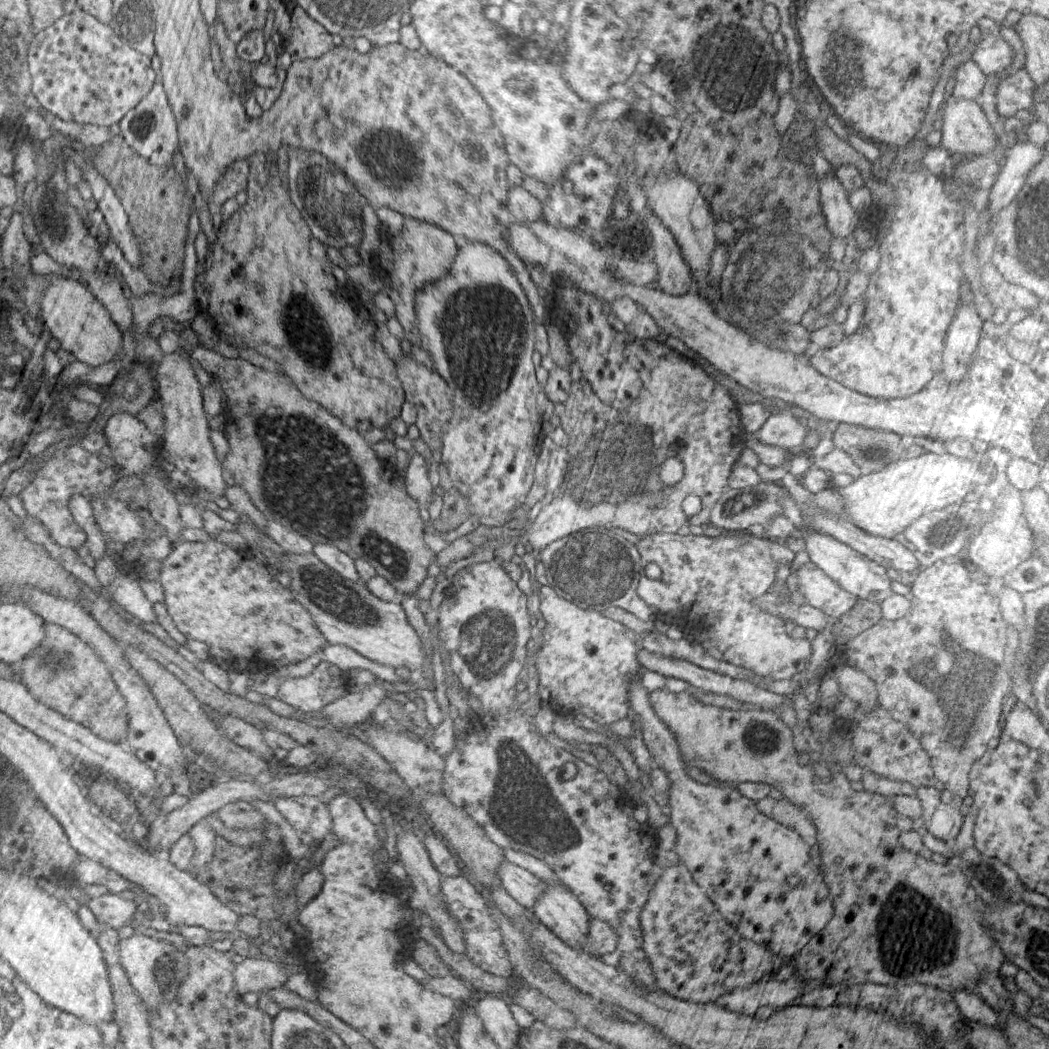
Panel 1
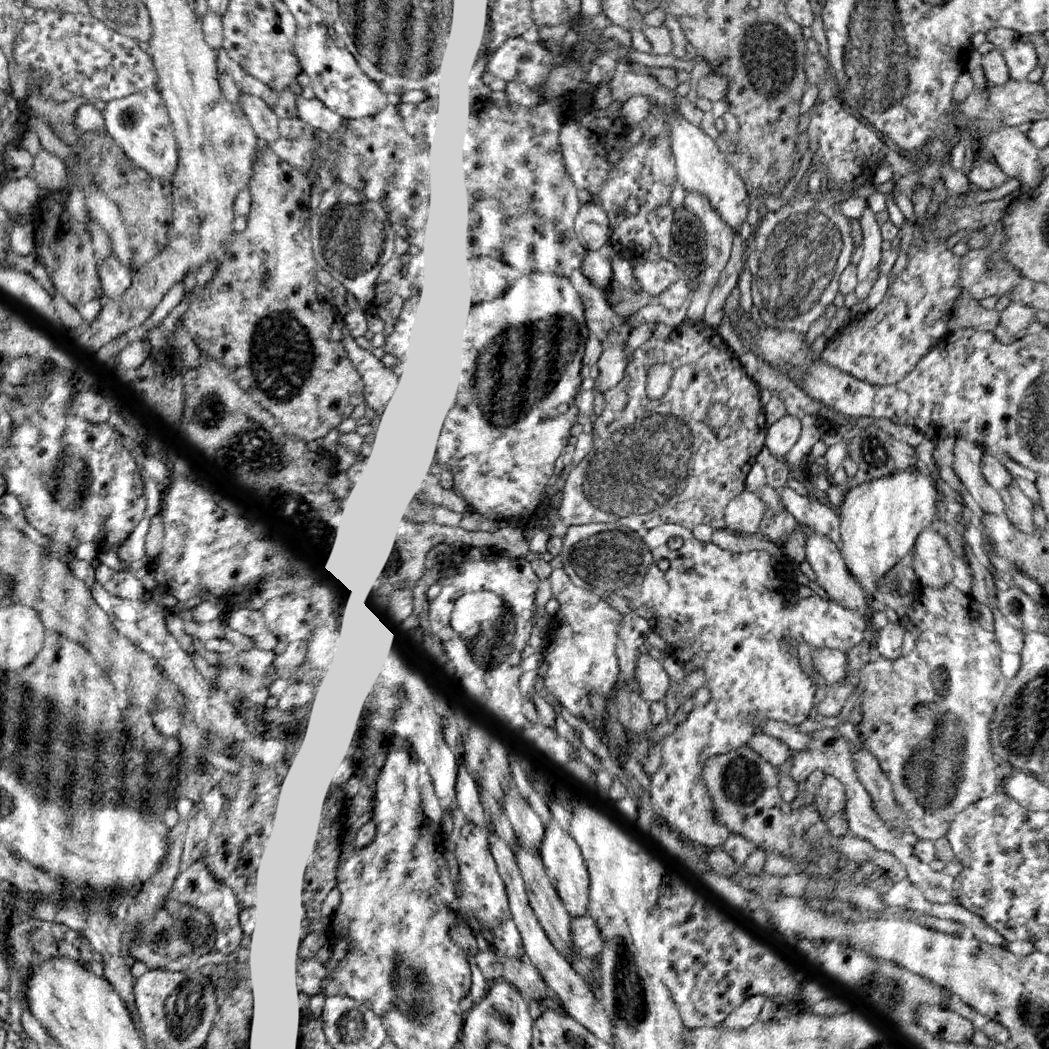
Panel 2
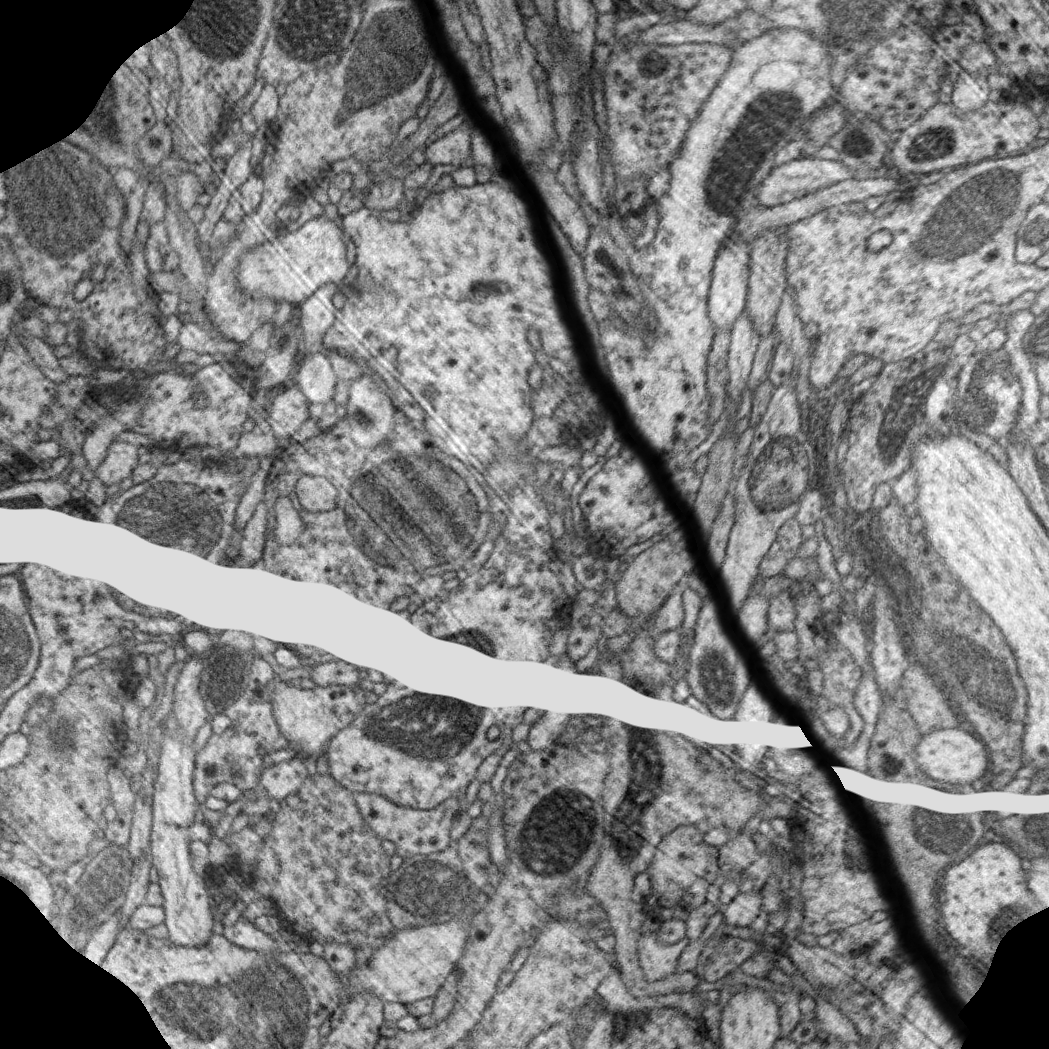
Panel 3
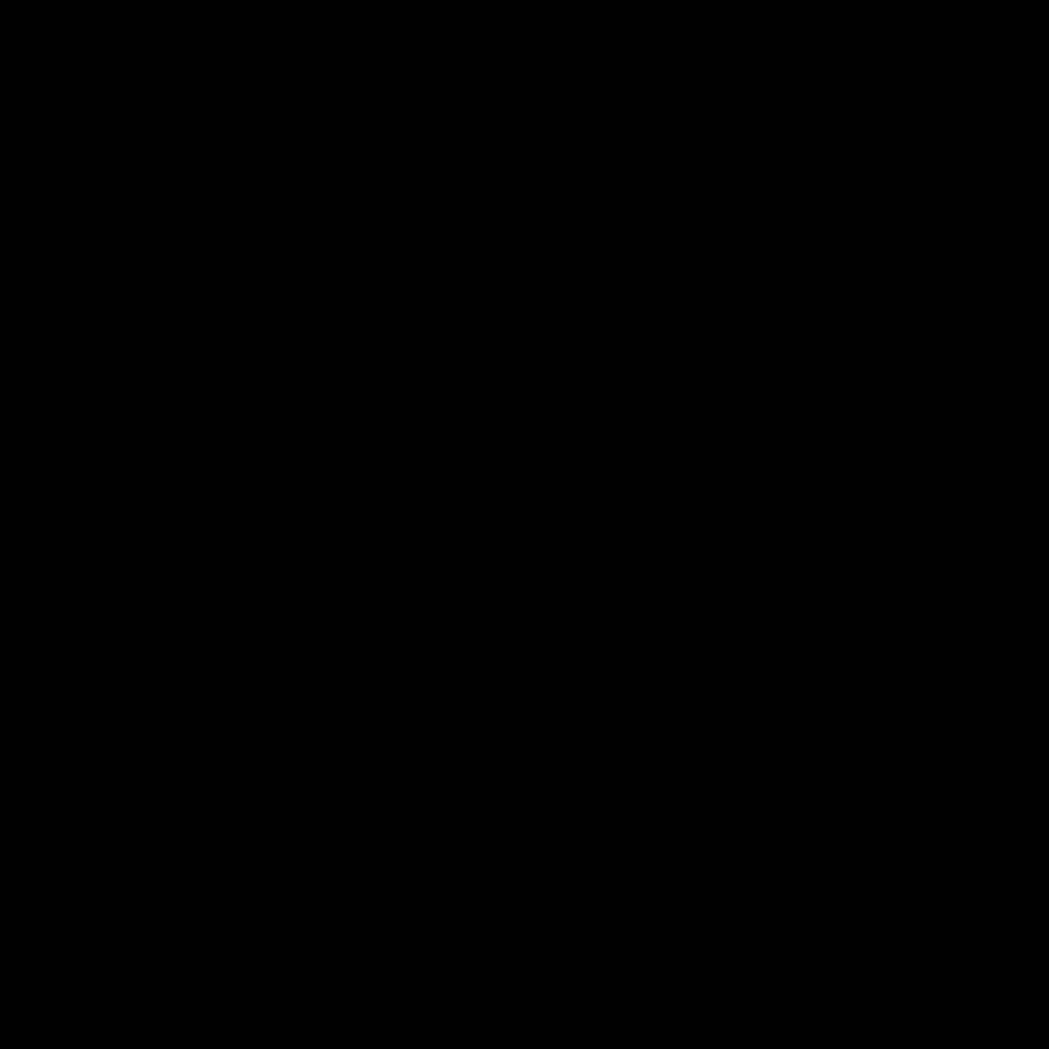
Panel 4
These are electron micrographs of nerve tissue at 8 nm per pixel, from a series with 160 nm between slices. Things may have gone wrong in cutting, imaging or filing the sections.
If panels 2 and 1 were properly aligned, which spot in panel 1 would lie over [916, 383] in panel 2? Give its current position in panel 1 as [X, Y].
[928, 398]

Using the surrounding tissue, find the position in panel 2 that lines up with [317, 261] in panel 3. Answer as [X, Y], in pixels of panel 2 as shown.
[853, 570]

